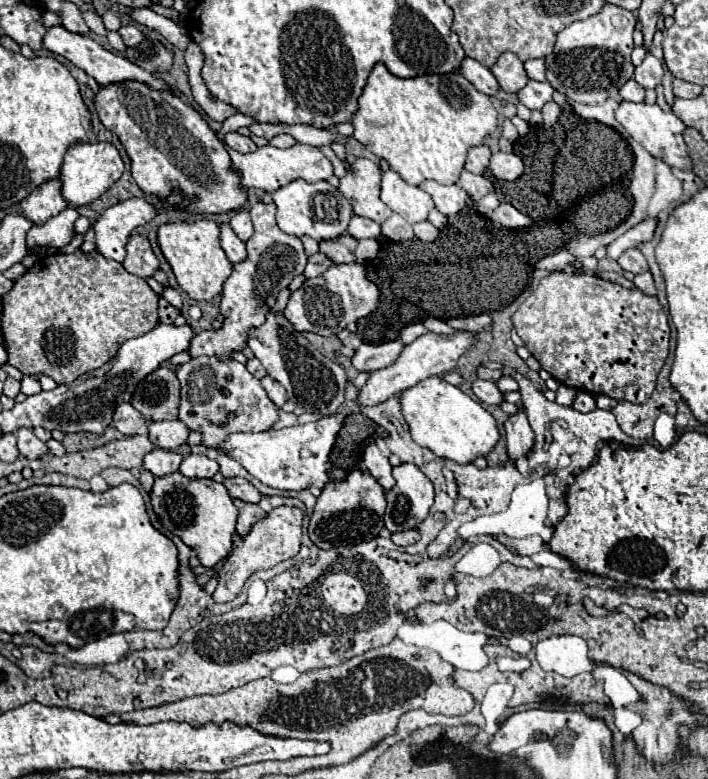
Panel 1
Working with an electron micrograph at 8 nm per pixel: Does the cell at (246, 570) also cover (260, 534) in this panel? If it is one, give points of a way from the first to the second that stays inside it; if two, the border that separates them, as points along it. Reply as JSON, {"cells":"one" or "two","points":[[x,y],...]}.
{"cells":"one","points":[[251,555]]}

